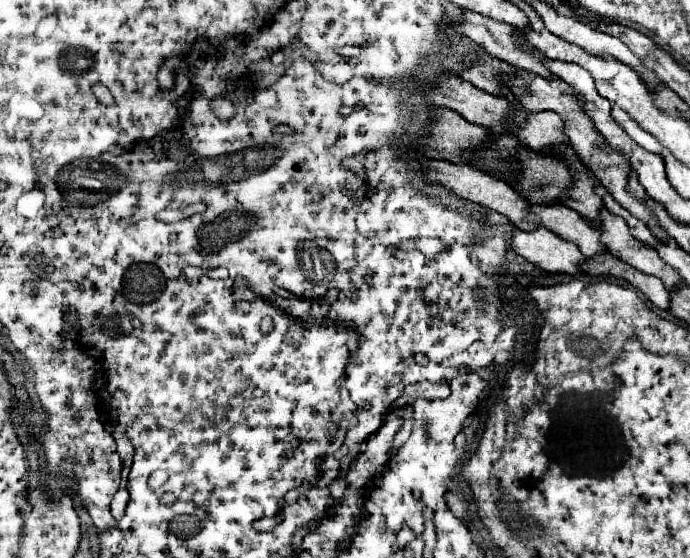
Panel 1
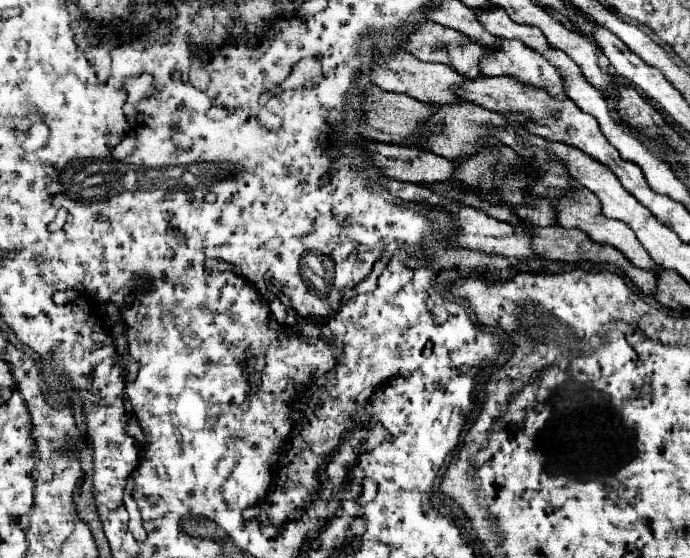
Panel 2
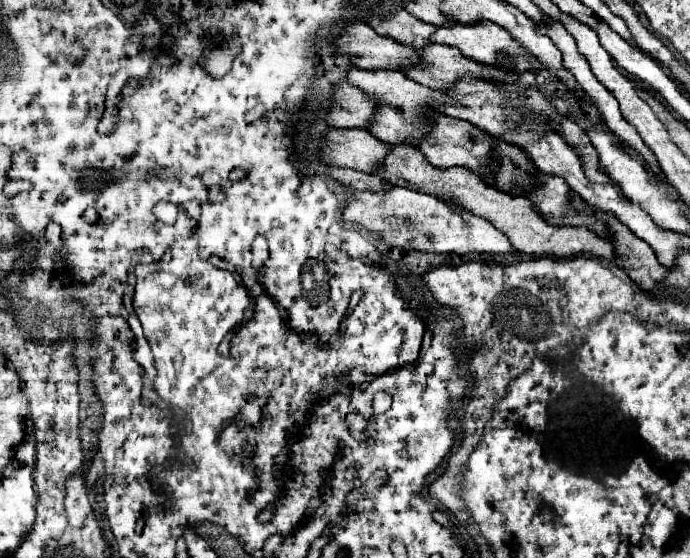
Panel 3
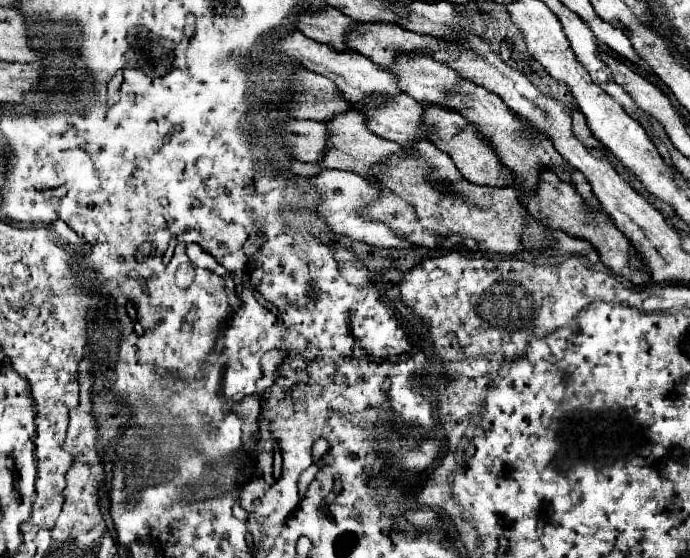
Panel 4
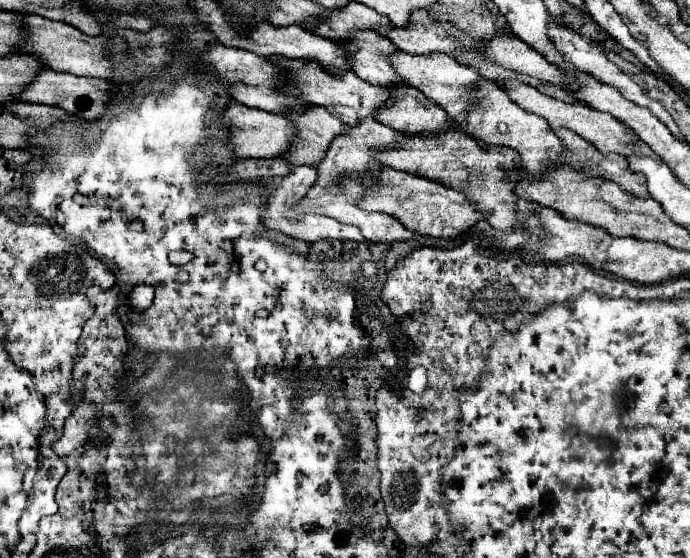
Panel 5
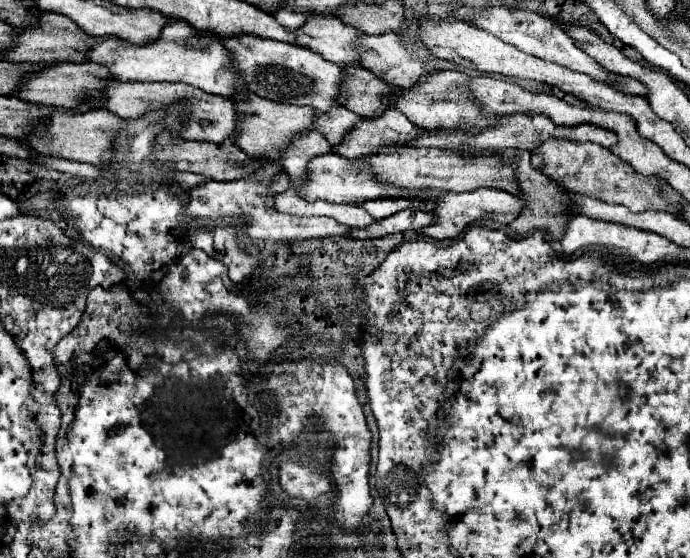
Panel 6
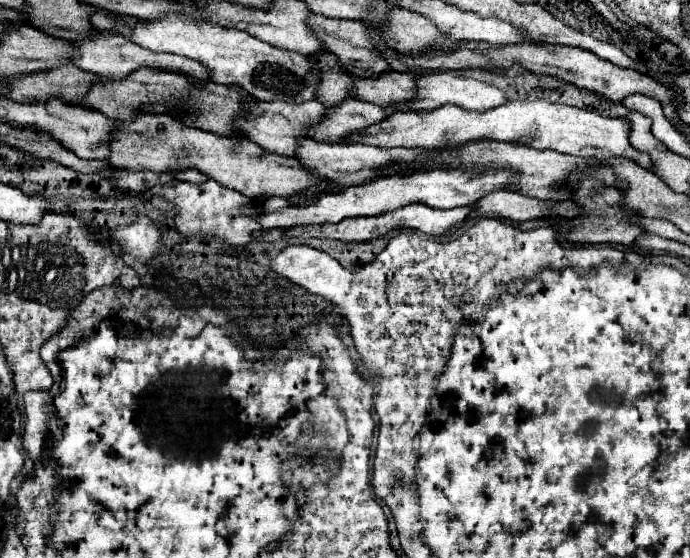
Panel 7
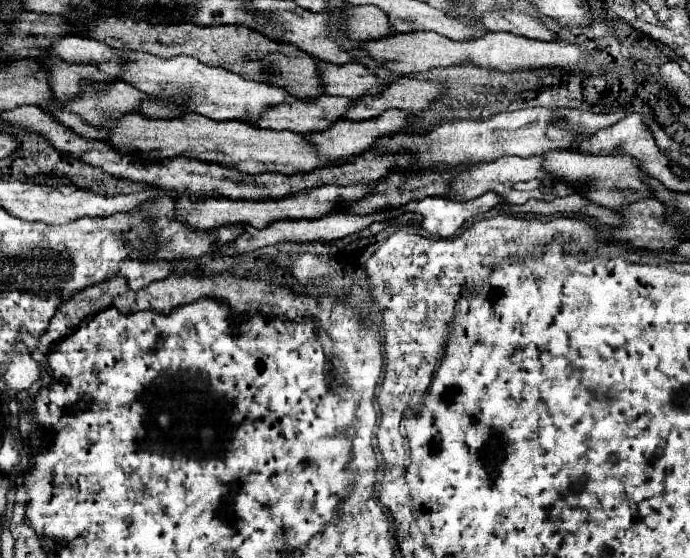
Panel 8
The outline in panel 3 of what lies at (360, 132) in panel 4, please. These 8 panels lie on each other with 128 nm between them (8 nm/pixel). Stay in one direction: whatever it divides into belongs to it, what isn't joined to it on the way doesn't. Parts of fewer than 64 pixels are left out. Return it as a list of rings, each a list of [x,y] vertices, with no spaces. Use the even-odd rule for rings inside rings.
[[[394,144],[392,152],[388,152],[388,160],[384,160],[384,168],[380,168],[376,176],[394,186],[428,192],[432,196],[440,196],[440,200],[452,200],[458,206],[468,208],[474,216],[492,222],[500,232],[504,232],[518,252],[556,258],[572,258],[578,254],[588,254],[602,260],[614,260],[614,246],[610,240],[604,240],[596,236],[592,230],[580,226],[564,226],[564,228],[550,226],[546,224],[546,220],[540,220],[540,216],[536,216],[536,208],[532,208],[532,204],[524,200],[524,196],[518,198],[496,190],[484,184],[480,176],[472,176],[468,168],[446,168],[446,170],[432,168],[432,164],[428,164],[424,154],[416,148],[408,148],[408,144]]]

